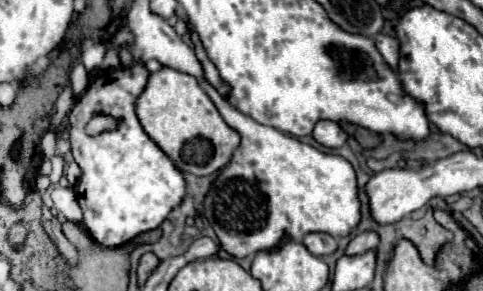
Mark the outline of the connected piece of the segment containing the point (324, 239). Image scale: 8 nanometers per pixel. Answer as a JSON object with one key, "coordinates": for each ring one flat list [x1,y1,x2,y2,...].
{"coordinates":[[306,234,304,236,304,246,314,254,314,256,326,256,326,254,332,254,336,252,338,244,332,236,328,234]]}

